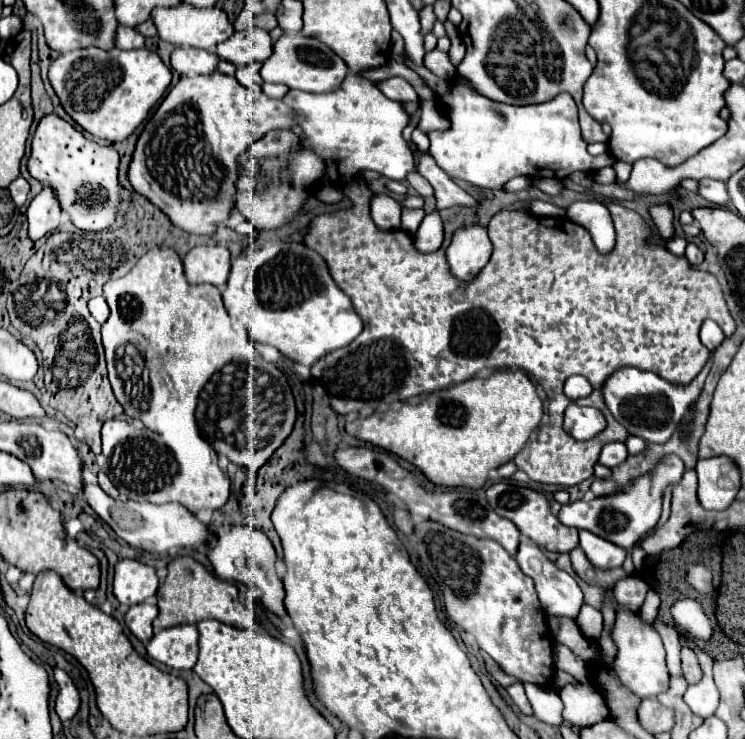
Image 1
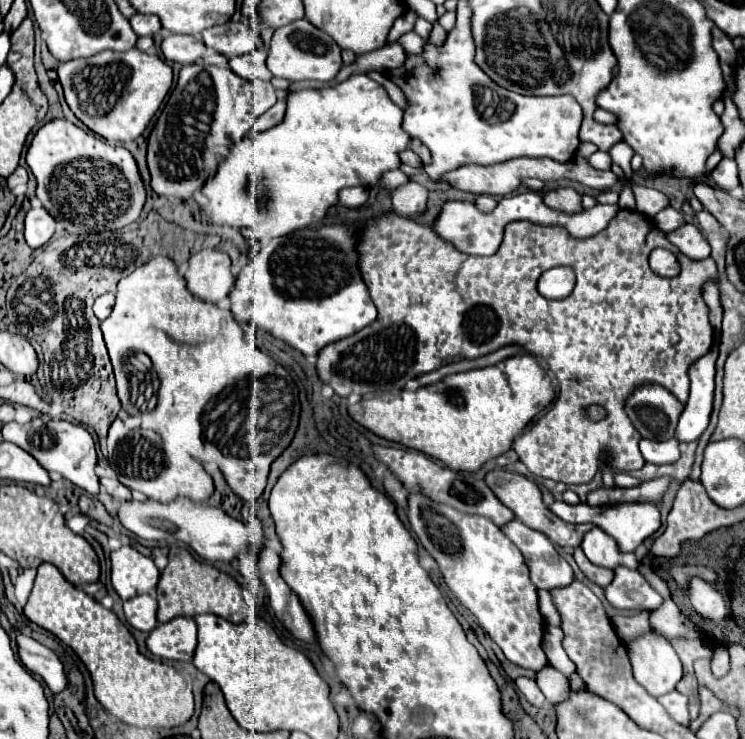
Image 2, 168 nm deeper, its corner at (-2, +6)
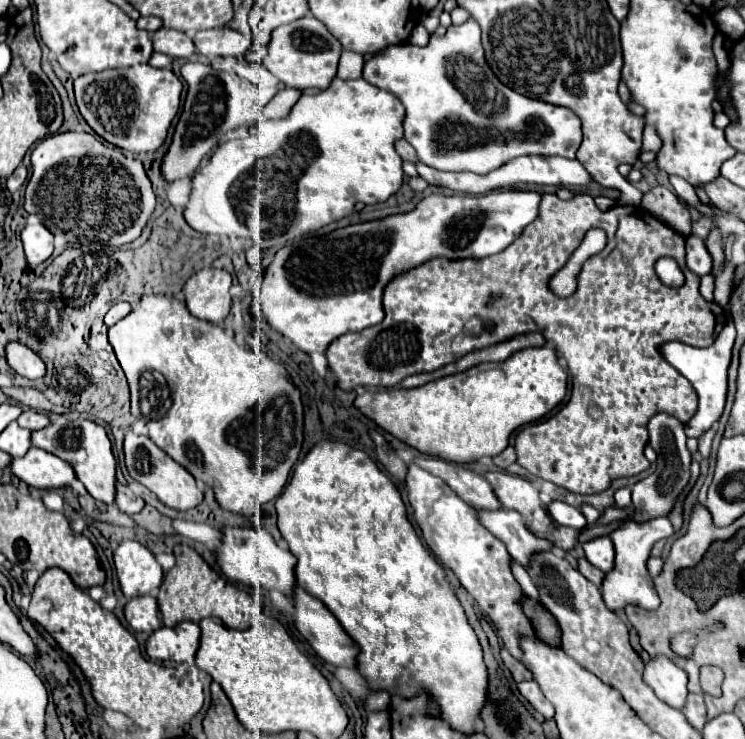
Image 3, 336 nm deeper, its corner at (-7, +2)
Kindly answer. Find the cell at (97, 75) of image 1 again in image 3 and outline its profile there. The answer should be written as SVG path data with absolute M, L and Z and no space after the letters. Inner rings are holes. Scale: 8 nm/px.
M149 63L133 65L129 69L105 69L103 73L85 73L77 77L75 99L83 119L89 127L115 147L147 153L161 147L169 125L179 109L181 81L171 69L155 69Z

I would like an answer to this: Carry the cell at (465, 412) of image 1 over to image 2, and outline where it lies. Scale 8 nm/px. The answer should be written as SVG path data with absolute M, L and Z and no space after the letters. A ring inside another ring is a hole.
M522 353L518 357L504 359L490 367L448 375L442 381L418 387L416 391L402 391L400 395L390 399L374 397L368 401L358 401L354 405L348 405L348 413L354 421L358 421L362 427L370 429L378 437L422 451L446 463L454 471L478 471L486 459L506 453L512 447L514 437L532 421L532 417L540 409L546 409L546 405L552 399L554 399L552 379L546 377L546 371L540 367L534 355Z

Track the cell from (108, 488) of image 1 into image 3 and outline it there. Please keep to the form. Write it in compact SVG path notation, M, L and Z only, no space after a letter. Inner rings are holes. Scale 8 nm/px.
M121 473L117 475L117 485L115 485L115 489L117 489L117 493L115 493L115 503L117 503L117 507L119 507L123 513L135 515L135 513L139 513L139 511L143 509L143 505L145 505L143 499L129 489L129 485L127 485L127 481L125 481L125 477L123 477Z

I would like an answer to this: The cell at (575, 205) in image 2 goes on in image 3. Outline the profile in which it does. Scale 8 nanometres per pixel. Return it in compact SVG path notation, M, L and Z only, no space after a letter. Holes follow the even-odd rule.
M543 195L541 199L541 209L539 209L539 217L529 223L523 233L505 249L501 251L499 255L491 255L487 259L457 259L457 261L449 261L449 259L439 259L435 257L433 261L427 261L423 265L417 265L415 269L409 269L407 273L399 273L397 277L393 277L389 281L389 285L385 287L383 291L383 305L385 305L385 319L375 325L375 327L369 327L361 333L347 333L339 339L335 339L329 349L327 349L327 359L329 359L329 369L335 373L337 377L337 385L343 389L343 391L355 391L355 387L395 387L397 383L401 383L405 377L409 375L417 375L417 373L427 373L427 371L435 371L435 369L441 369L441 365L447 365L449 361L459 361L459 357L471 353L471 351L479 351L483 347L491 347L491 345L497 345L497 343L503 343L503 341L509 341L511 337L515 335L525 335L525 333L541 333L549 343L555 345L555 351L561 353L567 361L567 369L569 369L569 375L573 377L571 383L573 383L573 389L571 389L571 399L569 403L559 411L555 413L553 417L541 421L541 423L535 423L535 425L527 425L525 429L519 431L519 435L515 437L515 451L517 451L517 463L521 467L525 467L529 473L545 479L545 481L551 481L559 487L565 487L567 491L573 491L573 493L581 493L581 495L593 495L593 493L601 493L605 491L613 479L617 477L631 477L631 475L637 475L641 471L645 471L649 467L649 461L643 453L645 445L647 445L647 421L651 419L651 415L659 413L659 411L665 411L665 413L671 413L675 415L681 423L687 423L689 417L693 417L695 409L697 409L697 393L695 389L691 387L691 383L681 375L677 373L677 369L673 365L667 363L667 359L661 355L661 345L663 343L669 343L669 341L681 341L681 343L687 343L691 347L709 347L715 343L715 337L719 335L719 331L723 329L723 325L727 323L727 315L725 311L717 305L717 303L709 303L701 297L699 293L699 277L695 277L695 273L691 273L691 269L687 269L687 263L685 263L685 239L683 235L679 235L675 229L667 227L665 223L661 223L659 219L655 219L649 211L641 209L641 207L629 207L629 205L615 205L607 211L599 211L593 203L593 197L591 195L575 195L573 199L569 201L563 201L559 199L557 195ZM591 227L599 227L607 233L607 245L601 253L589 257L577 277L579 281L579 287L575 291L575 295L567 297L567 299L559 299L555 297L551 291L549 291L549 279L553 277L553 273L557 273L565 263L567 259L571 257L571 253L575 251L575 247L581 243L583 235L587 229ZM659 257L673 257L681 271L685 273L685 285L683 287L667 287L659 281L659 277L655 275L655 261Z

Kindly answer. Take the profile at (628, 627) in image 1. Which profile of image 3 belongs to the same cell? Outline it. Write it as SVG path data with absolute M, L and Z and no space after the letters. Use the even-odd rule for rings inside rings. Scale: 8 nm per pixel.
M657 655L645 663L645 683L667 705L679 709L687 697L687 673L677 667L669 657Z

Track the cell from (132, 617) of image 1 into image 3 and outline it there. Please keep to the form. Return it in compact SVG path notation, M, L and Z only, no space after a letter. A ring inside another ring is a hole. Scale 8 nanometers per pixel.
M151 595L129 599L129 603L125 605L125 619L133 631L153 633L155 629L161 627L157 599Z

